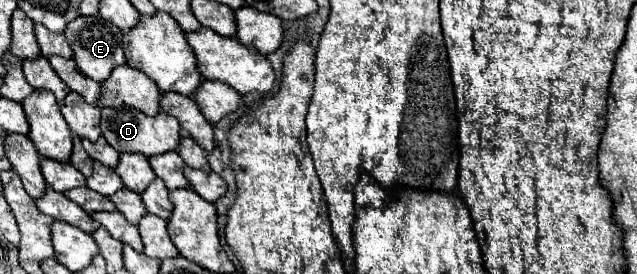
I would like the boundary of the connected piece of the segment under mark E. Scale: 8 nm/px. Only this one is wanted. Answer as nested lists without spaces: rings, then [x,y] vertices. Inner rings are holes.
[[[78,16],[66,26],[64,36],[74,50],[74,60],[78,64],[78,70],[96,82],[102,82],[104,78],[108,78],[116,66],[126,64],[124,50],[122,50],[122,38],[124,38],[122,30],[102,20],[100,16]]]

